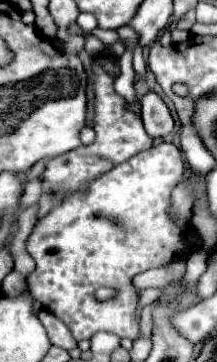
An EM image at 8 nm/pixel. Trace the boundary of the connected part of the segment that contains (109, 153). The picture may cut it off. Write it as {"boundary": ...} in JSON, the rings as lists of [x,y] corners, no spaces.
{"boundary":[[[93,63],[95,71],[95,119],[93,129],[97,133],[95,141],[91,145],[81,145],[73,151],[67,151],[63,155],[57,155],[49,159],[45,173],[41,175],[47,189],[55,191],[57,203],[61,203],[67,195],[81,189],[87,181],[111,171],[115,165],[125,163],[133,155],[149,149],[153,145],[153,139],[145,133],[145,127],[141,123],[141,117],[127,107],[127,103],[115,93],[113,79],[97,65]]]}

